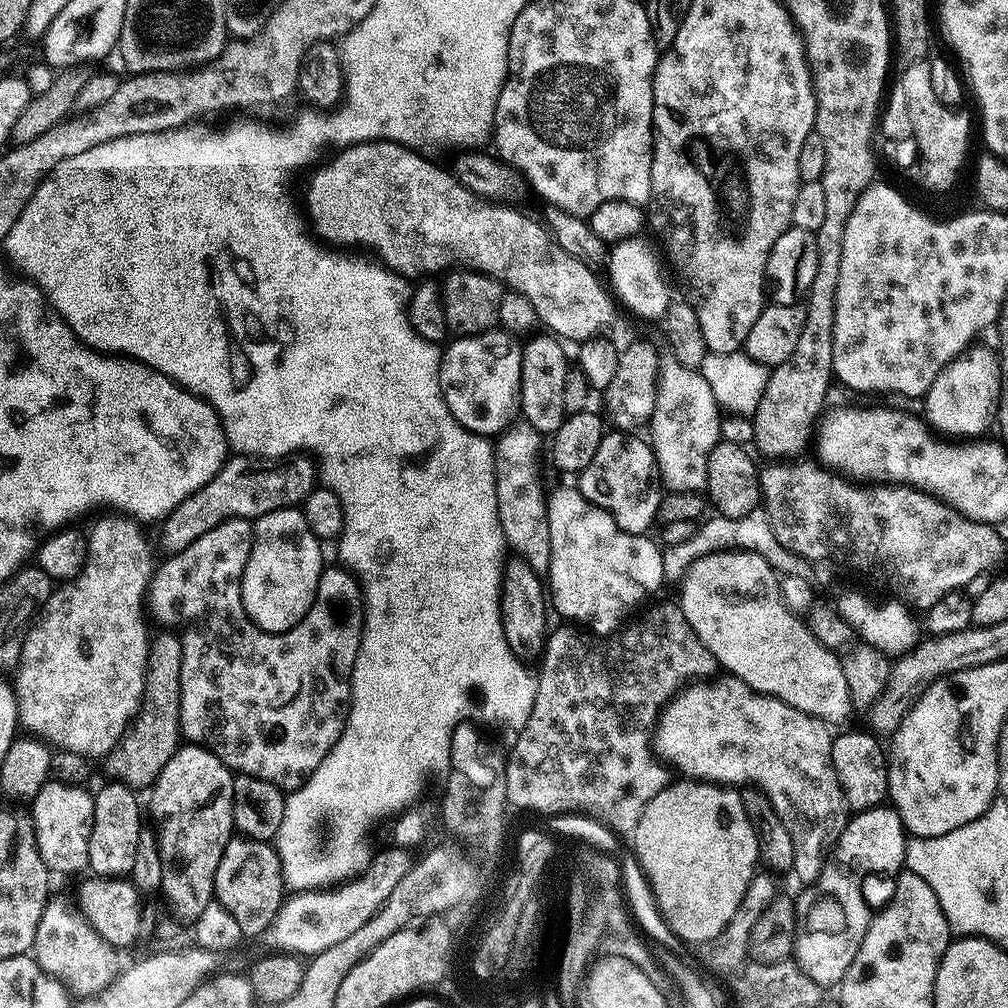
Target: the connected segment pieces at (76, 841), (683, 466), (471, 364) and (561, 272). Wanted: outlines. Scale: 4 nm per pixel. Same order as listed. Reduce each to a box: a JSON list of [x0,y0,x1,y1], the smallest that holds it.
[[30,778,94,873],[650,354,722,493],[440,329,523,437],[308,140,617,341]]

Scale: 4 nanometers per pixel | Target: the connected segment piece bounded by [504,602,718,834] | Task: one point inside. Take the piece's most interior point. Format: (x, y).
(587, 742)

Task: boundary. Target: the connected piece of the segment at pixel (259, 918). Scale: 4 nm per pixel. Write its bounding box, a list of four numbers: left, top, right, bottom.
[214,835,286,938]

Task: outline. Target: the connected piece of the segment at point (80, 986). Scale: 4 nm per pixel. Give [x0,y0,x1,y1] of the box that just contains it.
[30,895,118,998]

